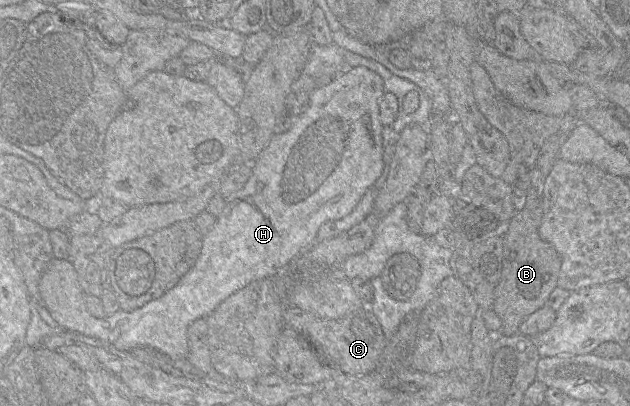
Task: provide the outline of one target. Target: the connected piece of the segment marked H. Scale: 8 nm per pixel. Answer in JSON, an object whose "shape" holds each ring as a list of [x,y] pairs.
{"shape":[[[357,66],[347,68],[344,73],[337,76],[330,84],[317,87],[314,89],[309,97],[309,106],[304,113],[297,117],[292,127],[281,134],[274,134],[262,150],[255,161],[251,163],[252,175],[242,189],[234,193],[227,199],[226,205],[212,230],[204,236],[203,246],[197,262],[193,268],[180,280],[180,282],[169,290],[161,298],[147,303],[140,309],[133,312],[125,312],[119,310],[112,316],[106,316],[103,319],[93,317],[87,310],[85,304],[85,294],[83,293],[78,275],[74,266],[68,261],[58,258],[53,258],[43,272],[39,282],[39,294],[41,304],[48,310],[51,317],[57,322],[59,327],[69,333],[78,333],[87,337],[91,337],[101,341],[102,343],[113,347],[121,352],[131,352],[139,347],[148,347],[167,355],[171,359],[187,359],[188,355],[188,328],[189,325],[200,318],[209,316],[223,301],[230,297],[235,292],[243,289],[250,283],[264,279],[274,278],[278,273],[285,270],[298,255],[304,250],[308,249],[317,241],[317,233],[320,226],[328,221],[337,221],[350,214],[357,206],[366,191],[373,187],[376,180],[381,176],[384,168],[384,148],[383,148],[383,129],[379,116],[380,100],[386,93],[384,81],[382,77],[374,71],[363,67]]]}

